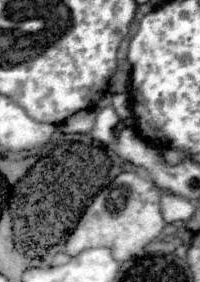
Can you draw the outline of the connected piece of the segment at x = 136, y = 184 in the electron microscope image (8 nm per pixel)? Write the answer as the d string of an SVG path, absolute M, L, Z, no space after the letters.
M122 172L110 182L88 206L76 230L66 242L66 254L76 256L86 248L106 246L112 250L118 262L126 262L136 256L146 244L156 240L164 230L166 222L160 214L160 190L152 182L140 178L138 172Z

